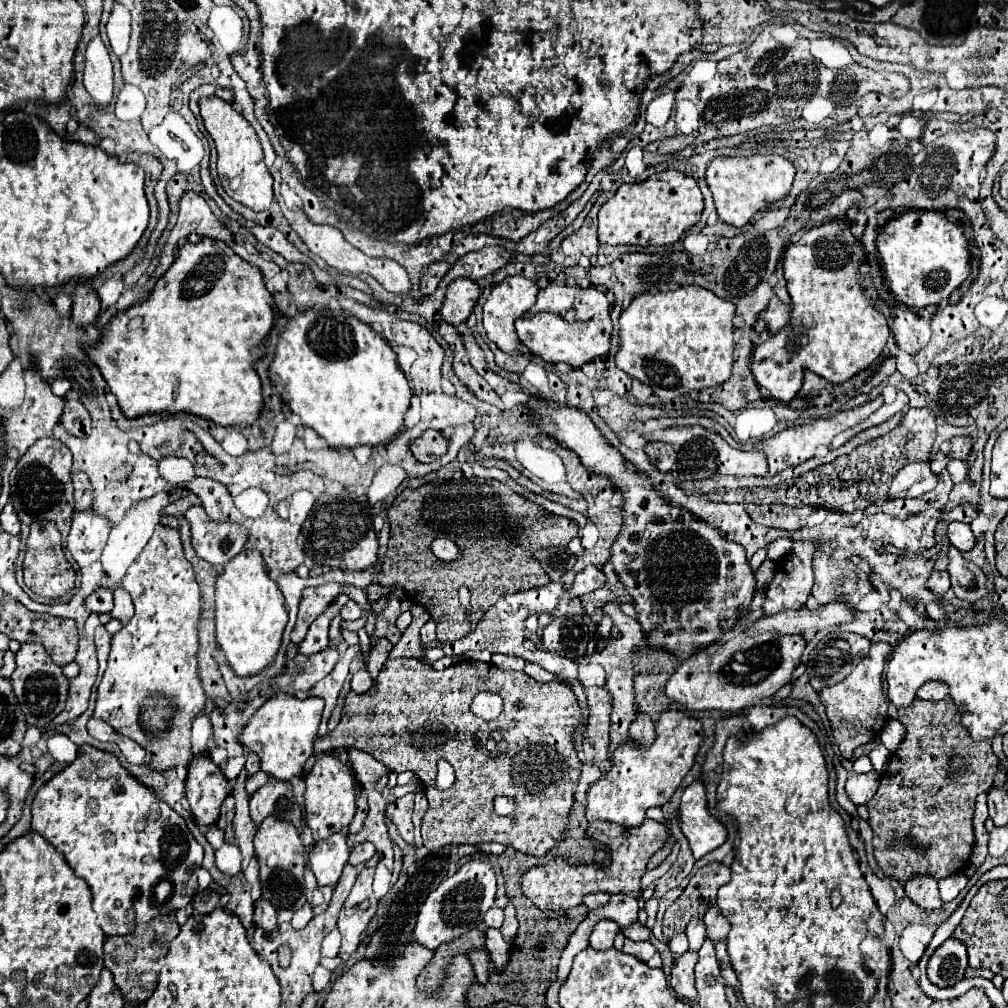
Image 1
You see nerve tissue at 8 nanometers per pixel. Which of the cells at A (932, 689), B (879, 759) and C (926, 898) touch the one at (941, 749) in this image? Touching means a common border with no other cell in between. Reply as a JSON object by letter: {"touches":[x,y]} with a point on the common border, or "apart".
{"A":{"touches":[932,701]},"B":{"touches":[887,764]},"C":{"touches":[923,875]}}

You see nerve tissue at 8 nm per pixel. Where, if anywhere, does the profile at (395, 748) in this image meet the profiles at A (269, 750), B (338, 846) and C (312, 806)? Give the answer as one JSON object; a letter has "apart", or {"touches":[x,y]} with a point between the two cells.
{"A":{"touches":[313,744]},"B":"apart","C":{"touches":[328,751]}}

